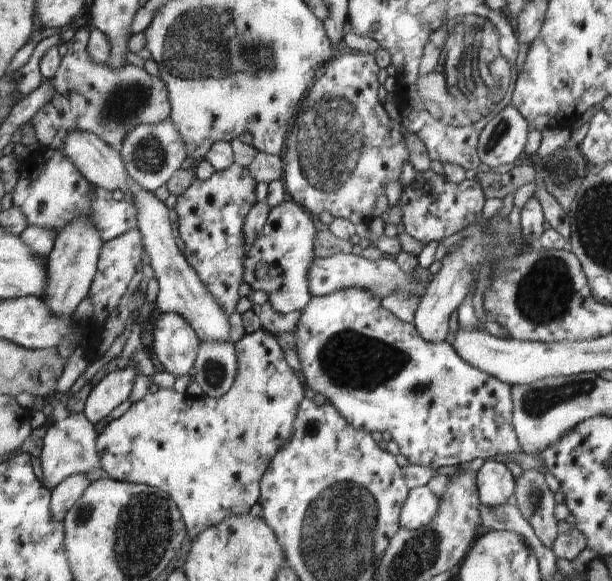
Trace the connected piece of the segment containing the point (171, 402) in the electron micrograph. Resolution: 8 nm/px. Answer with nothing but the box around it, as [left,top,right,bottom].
[96,328,304,541]

